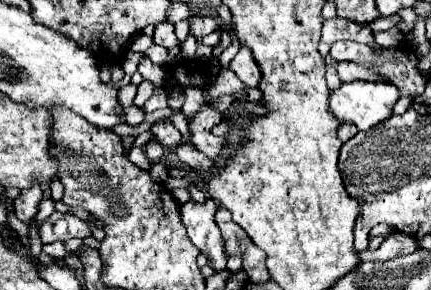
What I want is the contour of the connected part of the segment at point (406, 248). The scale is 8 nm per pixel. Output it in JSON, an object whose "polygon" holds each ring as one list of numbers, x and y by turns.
{"polygon":[[393,232,391,236,387,236,383,240,383,244,377,248,377,250,363,250,363,252,357,252,359,260,365,262,365,260,389,260,393,256,401,256,401,254,411,254,413,252,413,238,407,236,405,232]]}

